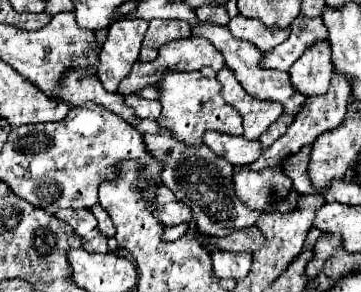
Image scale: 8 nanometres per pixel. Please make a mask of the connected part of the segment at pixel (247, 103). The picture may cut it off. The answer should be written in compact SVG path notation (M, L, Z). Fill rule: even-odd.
M228 67L220 69L216 79L222 85L224 101L230 103L242 115L246 139L258 139L282 115L280 103L260 101L260 99L248 95L242 89L242 85L236 81L232 69L228 69Z

